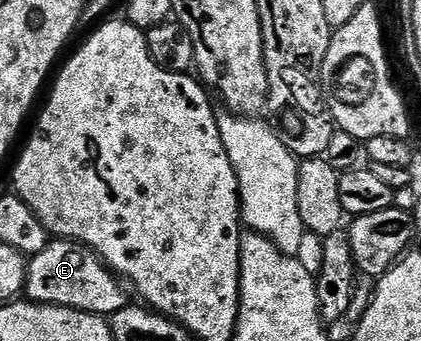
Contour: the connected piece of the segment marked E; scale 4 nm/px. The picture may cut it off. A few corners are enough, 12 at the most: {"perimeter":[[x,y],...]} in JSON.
{"perimeter":[[89,247],[30,256],[30,302],[110,317],[128,288]]}

